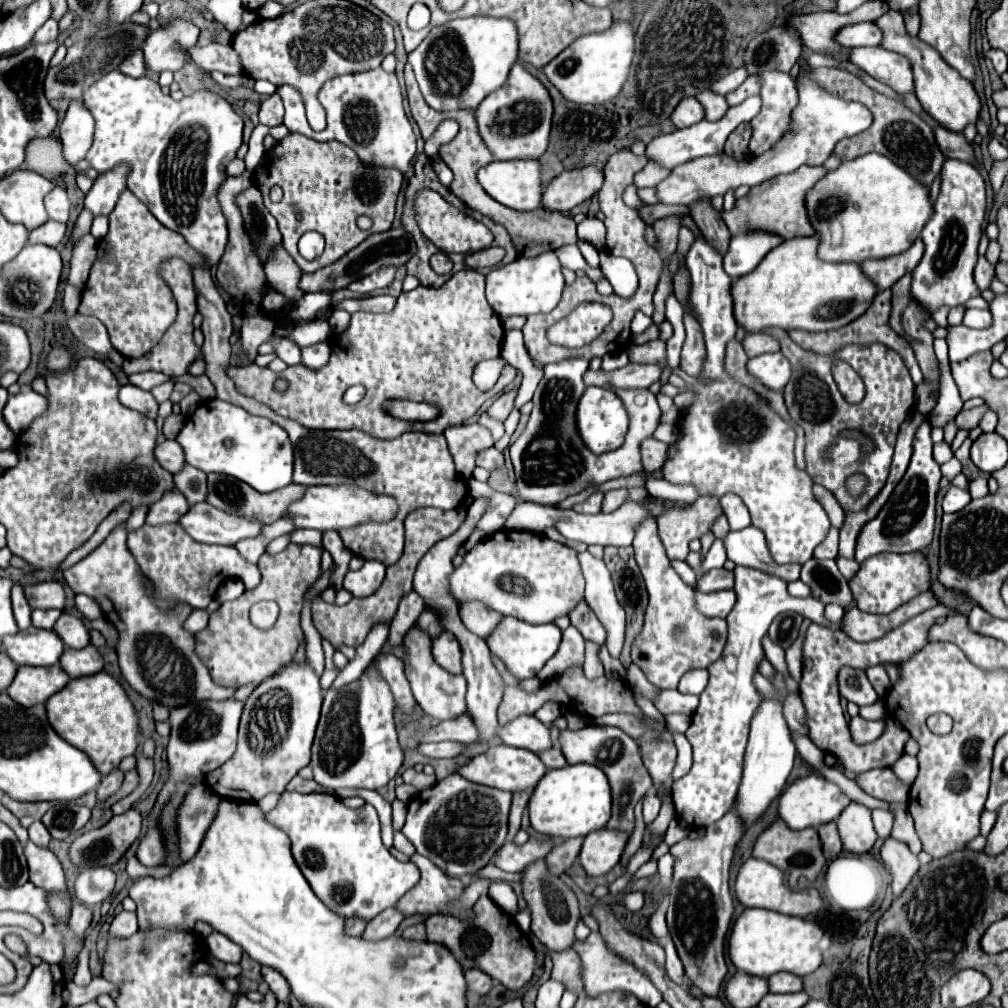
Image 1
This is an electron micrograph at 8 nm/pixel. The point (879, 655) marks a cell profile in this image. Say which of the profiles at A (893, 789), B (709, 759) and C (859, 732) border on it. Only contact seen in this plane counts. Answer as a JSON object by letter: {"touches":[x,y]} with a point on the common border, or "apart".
{"A":{"touches":[874,768]},"B":{"touches":[826,626]},"C":{"touches":[864,743]}}

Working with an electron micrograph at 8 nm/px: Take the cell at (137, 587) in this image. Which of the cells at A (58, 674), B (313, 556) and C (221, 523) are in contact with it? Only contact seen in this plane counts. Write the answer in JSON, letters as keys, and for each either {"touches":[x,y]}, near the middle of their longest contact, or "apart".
{"A":"apart","B":{"touches":[207,667]},"C":"apart"}

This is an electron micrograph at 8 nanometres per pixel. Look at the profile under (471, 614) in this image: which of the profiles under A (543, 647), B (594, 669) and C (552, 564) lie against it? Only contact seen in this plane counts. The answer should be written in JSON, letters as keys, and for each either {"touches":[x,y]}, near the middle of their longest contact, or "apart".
{"A":{"touches":[494,627]},"B":"apart","C":{"touches":[484,605]}}

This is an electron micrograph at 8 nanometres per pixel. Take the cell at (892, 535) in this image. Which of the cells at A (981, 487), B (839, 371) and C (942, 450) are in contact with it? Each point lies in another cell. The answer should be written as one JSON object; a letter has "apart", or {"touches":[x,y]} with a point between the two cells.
{"A":"apart","B":"apart","C":{"touches":[933,456]}}

